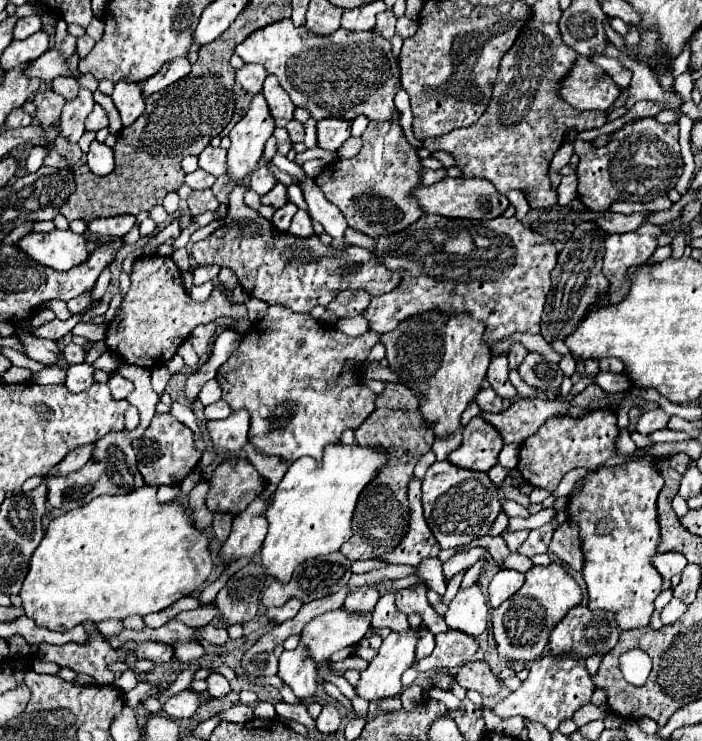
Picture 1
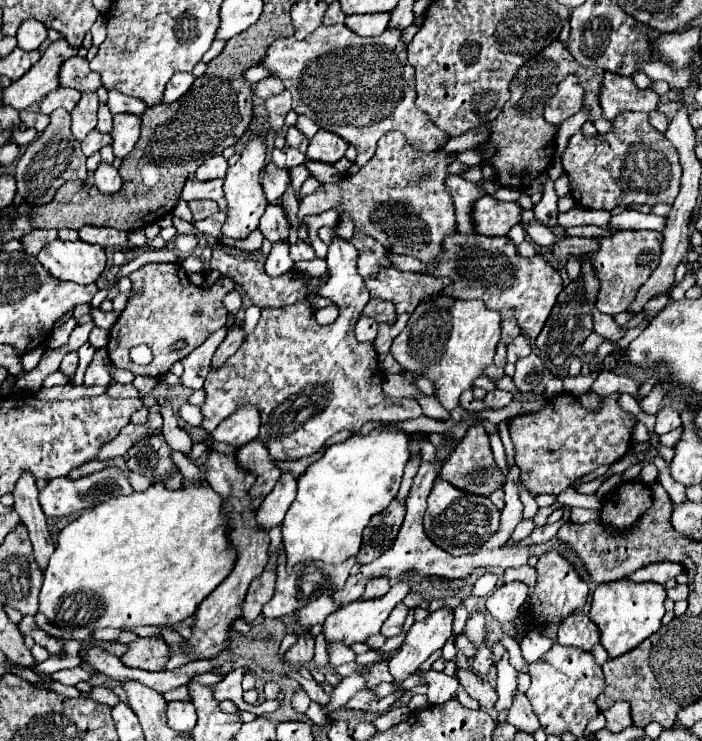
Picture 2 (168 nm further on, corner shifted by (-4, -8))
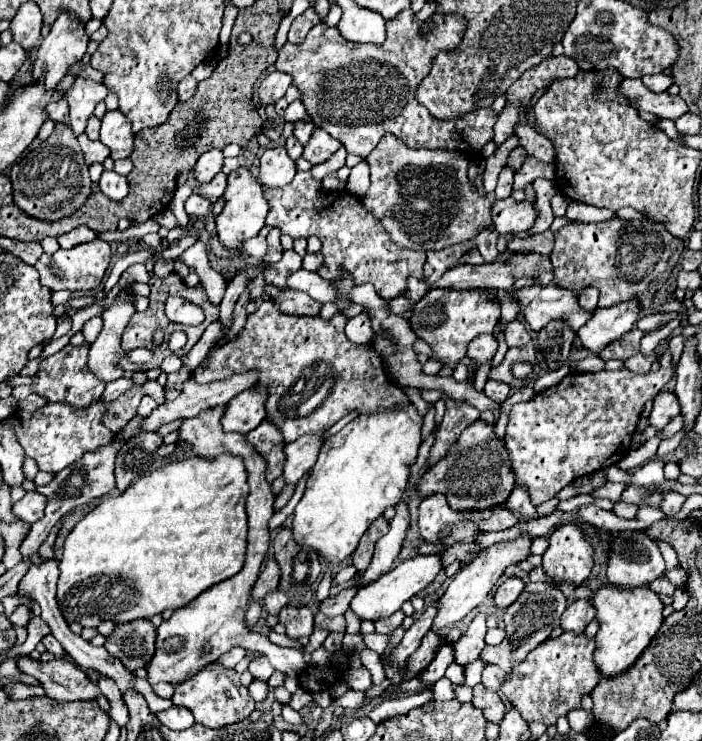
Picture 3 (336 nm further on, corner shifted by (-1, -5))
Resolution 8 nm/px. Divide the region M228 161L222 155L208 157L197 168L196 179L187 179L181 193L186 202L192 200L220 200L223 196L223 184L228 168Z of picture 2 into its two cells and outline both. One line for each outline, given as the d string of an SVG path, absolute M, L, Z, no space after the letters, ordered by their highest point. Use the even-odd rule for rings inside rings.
M211 156L208 157L199 168L197 168L195 177L197 180L201 181L225 179L228 167L228 161L224 156Z
M187 179L181 193L181 198L186 202L192 200L220 200L223 196L224 179L201 181Z

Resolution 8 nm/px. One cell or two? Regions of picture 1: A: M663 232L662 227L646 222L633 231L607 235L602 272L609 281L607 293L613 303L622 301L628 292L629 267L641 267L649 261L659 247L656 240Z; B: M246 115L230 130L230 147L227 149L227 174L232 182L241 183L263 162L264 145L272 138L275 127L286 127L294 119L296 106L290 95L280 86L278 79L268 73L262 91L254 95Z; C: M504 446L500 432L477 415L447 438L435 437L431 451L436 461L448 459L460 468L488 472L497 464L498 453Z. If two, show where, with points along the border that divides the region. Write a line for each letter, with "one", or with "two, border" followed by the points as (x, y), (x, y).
A: one
B: two, border (261, 92), (268, 109), (275, 126)
C: two, border (463, 429), (460, 444), (447, 458)

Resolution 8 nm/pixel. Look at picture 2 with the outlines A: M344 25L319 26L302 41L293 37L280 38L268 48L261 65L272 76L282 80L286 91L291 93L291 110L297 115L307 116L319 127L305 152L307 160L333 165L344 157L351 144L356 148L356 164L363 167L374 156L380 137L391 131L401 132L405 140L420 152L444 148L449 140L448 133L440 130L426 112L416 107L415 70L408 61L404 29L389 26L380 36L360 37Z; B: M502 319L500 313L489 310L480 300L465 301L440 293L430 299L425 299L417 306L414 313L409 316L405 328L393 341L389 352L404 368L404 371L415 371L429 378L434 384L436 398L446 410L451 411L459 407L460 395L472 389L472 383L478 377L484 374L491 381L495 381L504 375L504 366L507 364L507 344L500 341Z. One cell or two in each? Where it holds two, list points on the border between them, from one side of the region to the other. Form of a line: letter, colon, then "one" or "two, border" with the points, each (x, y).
A: two, border (319, 129), (332, 131), (348, 144)
B: two, border (499, 340), (495, 346), (492, 361), (486, 367), (484, 373)

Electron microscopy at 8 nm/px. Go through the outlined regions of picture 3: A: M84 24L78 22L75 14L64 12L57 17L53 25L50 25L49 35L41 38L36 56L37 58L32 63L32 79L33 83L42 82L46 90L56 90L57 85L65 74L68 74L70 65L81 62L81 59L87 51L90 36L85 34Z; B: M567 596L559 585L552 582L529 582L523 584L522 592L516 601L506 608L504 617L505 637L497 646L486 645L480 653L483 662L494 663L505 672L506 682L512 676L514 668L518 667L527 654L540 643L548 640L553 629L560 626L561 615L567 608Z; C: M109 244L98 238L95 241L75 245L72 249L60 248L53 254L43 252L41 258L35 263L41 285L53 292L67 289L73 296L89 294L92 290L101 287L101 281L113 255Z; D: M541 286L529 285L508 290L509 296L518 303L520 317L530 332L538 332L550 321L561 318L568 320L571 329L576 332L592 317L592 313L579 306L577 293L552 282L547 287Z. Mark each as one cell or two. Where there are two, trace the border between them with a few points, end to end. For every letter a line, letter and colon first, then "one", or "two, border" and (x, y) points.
A: one
B: one
C: one
D: one

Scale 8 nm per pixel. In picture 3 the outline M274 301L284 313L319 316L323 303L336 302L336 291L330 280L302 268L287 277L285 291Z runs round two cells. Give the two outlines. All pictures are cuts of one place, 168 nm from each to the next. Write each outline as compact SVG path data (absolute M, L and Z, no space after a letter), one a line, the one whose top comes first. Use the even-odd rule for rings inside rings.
M298 269L287 277L286 288L301 291L318 303L336 302L336 291L330 280L321 278L308 269Z
M286 288L274 301L282 312L293 315L319 316L322 304L301 291Z

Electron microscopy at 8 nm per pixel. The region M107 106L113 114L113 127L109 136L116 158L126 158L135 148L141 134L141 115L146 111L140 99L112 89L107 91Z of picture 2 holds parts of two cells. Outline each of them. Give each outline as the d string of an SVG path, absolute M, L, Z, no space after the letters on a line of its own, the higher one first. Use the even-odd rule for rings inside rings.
M116 89L107 91L107 106L113 115L127 113L138 117L141 117L142 113L147 109L142 100L122 94Z
M120 113L113 115L113 127L109 136L116 158L126 158L135 148L141 134L141 117Z

